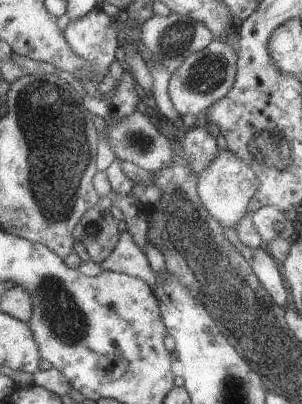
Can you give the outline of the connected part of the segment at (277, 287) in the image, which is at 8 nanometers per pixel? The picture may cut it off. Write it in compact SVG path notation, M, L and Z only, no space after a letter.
M226 227L223 229L223 234L228 243L244 257L244 259L254 268L255 274L261 278L262 283L270 290L274 303L280 303L280 305L286 306L286 291L284 290L284 283L281 282L280 270L276 266L275 259L271 257L268 252L265 252L261 248L250 249L246 245L240 243L238 235L236 235L236 229L232 227Z

